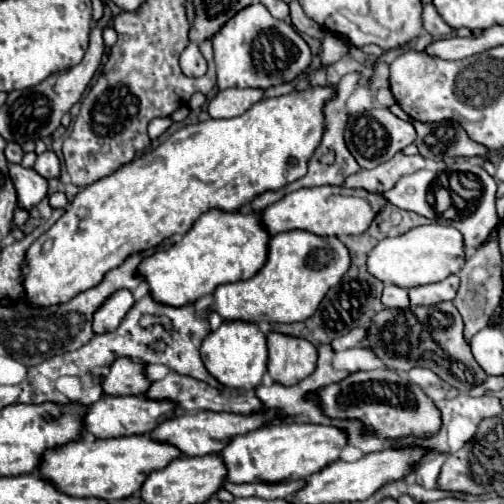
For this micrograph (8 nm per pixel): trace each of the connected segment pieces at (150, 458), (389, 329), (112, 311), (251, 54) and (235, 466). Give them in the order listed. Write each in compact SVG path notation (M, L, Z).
M127 436L127 438L81 438L69 442L61 448L47 450L43 456L41 472L43 478L51 480L61 492L69 496L81 498L101 498L101 500L121 500L139 492L143 480L147 480L147 472L165 468L171 460L183 456L179 448L173 444L163 444L159 440L143 436Z
M453 302L423 308L411 306L407 310L383 310L375 316L369 328L367 346L389 366L409 372L415 364L433 370L453 388L473 388L487 380L485 370L473 358L471 346L463 334L463 320Z
M129 290L115 292L107 300L107 304L103 304L103 308L99 308L99 312L95 312L95 316L93 316L93 332L95 334L113 332L123 322L123 318L131 310L131 306L133 306L133 294Z
M253 2L229 18L221 30L211 38L217 68L217 86L225 88L261 88L269 90L287 82L293 82L299 74L311 66L311 48L299 36L299 32L273 18L261 2Z
M279 422L259 428L245 436L235 436L221 458L227 466L227 480L231 482L283 482L307 480L331 462L339 460L341 450L347 446L347 432L335 426Z

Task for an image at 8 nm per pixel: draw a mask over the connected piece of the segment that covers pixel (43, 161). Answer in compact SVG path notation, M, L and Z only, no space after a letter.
M47 150L47 152L43 152L39 158L37 158L37 162L35 162L35 166L33 166L43 178L59 178L59 170L61 170L61 164L59 164L59 158L55 156L55 152L53 150Z

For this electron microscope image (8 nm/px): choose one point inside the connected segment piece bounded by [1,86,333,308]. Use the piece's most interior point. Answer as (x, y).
(222, 164)

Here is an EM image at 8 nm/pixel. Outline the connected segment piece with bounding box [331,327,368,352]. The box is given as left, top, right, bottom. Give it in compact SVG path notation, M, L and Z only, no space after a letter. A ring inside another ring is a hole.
M367 327L353 328L353 330L350 330L347 334L335 338L335 340L331 342L331 345L333 346L333 349L338 352L363 344L366 341L367 335Z

